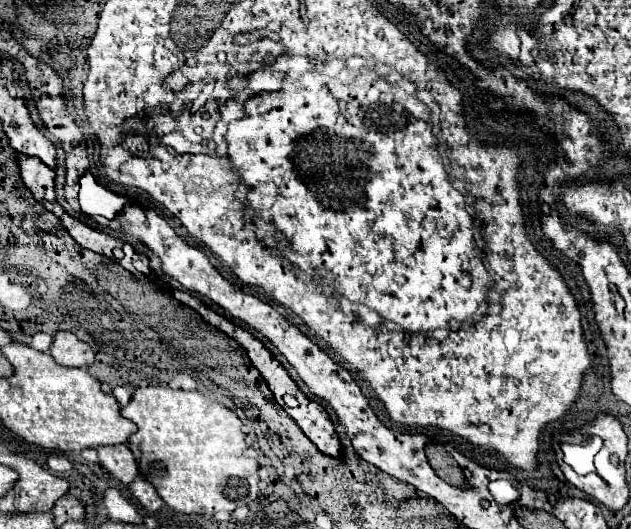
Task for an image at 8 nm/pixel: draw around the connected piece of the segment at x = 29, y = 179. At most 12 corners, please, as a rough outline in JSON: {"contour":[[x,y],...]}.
{"contour":[[34,157],[20,159],[32,195],[66,227],[84,227],[56,201],[56,173]]}

